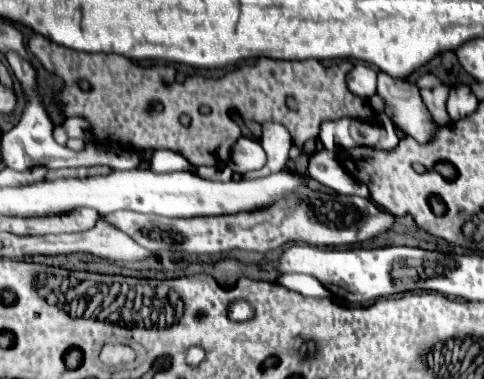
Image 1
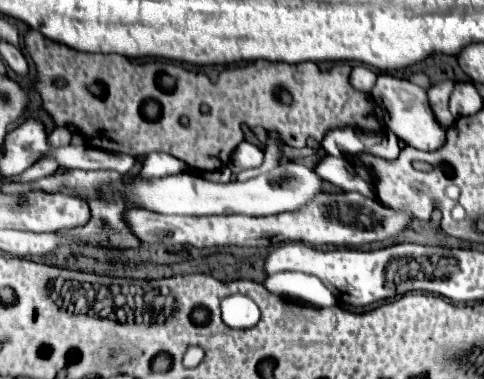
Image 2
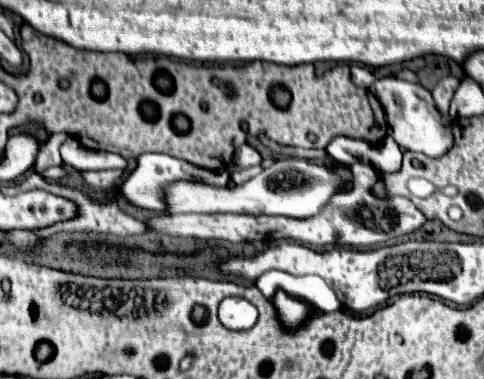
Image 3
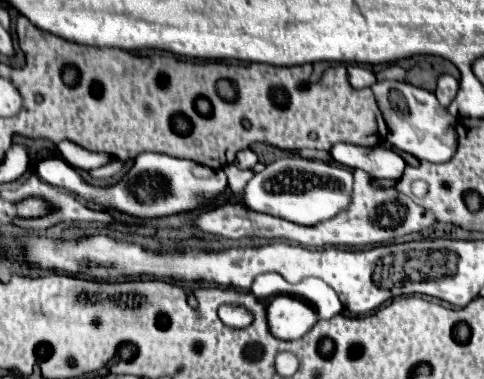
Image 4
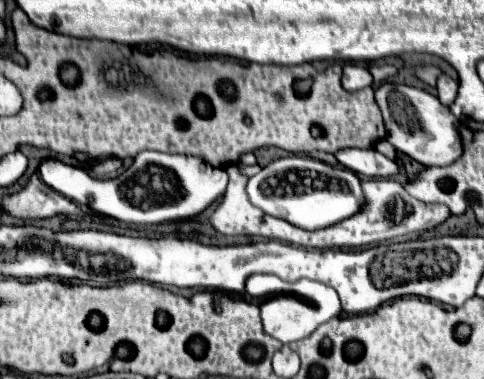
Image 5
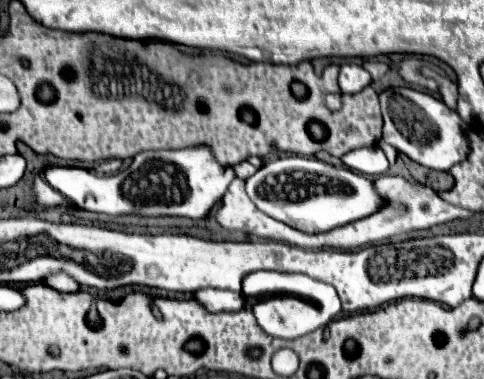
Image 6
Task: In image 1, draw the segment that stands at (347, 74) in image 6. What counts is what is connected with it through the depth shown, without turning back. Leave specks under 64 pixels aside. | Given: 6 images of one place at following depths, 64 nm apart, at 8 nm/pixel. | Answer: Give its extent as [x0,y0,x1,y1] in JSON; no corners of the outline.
[346,64,376,100]

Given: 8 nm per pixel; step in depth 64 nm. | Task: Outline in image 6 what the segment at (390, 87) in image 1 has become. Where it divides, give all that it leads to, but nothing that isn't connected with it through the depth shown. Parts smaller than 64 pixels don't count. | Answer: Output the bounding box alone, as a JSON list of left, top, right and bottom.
[380,88,468,172]

